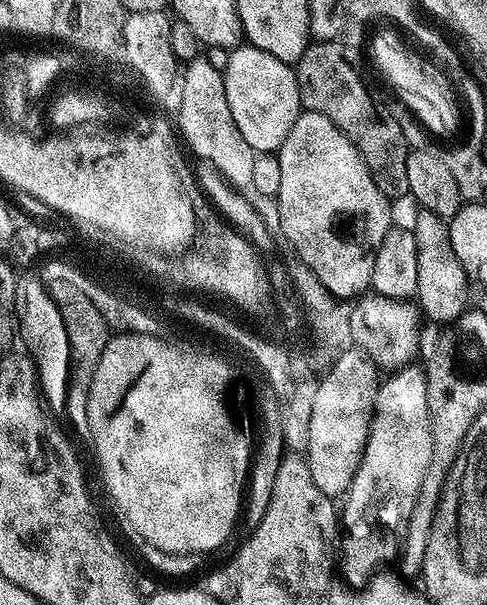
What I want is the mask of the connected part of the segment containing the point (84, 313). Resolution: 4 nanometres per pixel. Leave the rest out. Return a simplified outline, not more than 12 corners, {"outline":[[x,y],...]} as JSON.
{"outline":[[78,288],[49,296],[70,343],[63,412],[85,434],[95,366],[111,332]]}

